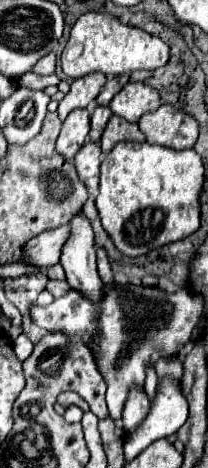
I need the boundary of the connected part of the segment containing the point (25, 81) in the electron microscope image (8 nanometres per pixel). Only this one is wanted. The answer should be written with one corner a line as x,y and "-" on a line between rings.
29,71
21,76
18,83
20,86
30,88
32,90
42,90
51,85
58,85
60,78
56,75
41,76

